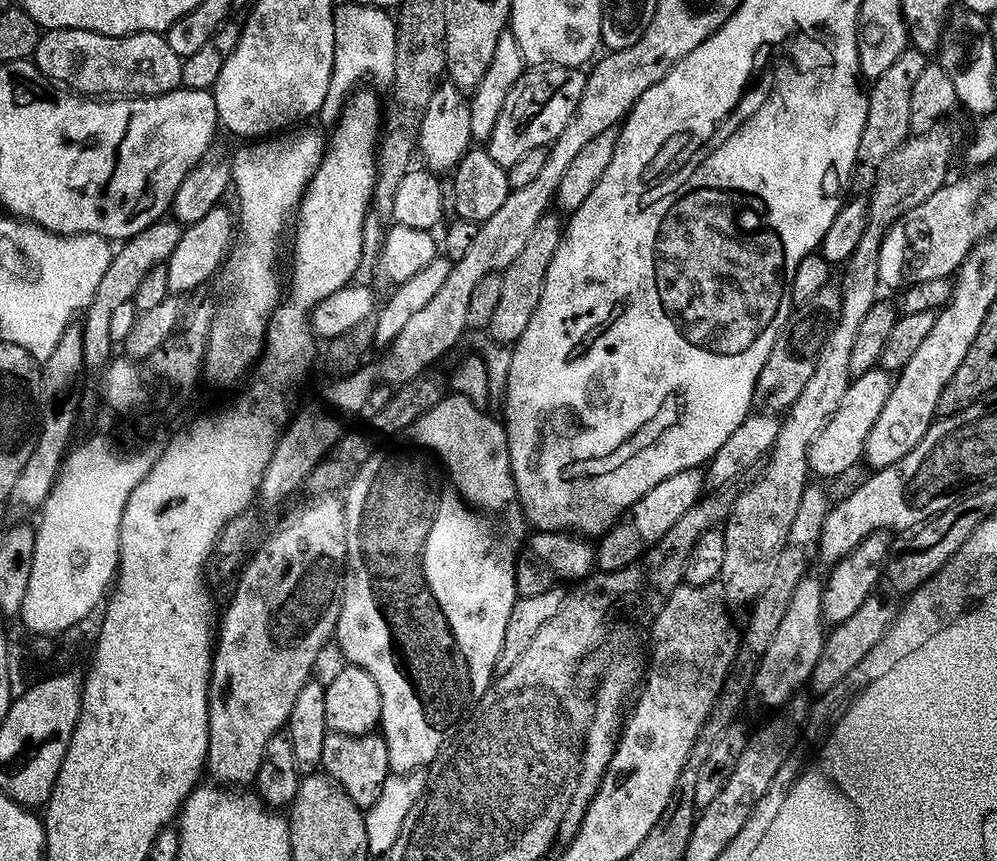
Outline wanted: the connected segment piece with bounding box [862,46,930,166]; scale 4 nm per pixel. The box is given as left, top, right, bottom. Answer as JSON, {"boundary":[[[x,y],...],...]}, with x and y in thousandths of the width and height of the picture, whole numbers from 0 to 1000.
{"boundary":[[[919,53],[912,55],[910,60],[885,86],[885,91],[878,94],[873,107],[873,120],[871,123],[871,145],[867,152],[866,180],[871,181],[871,186],[878,193],[883,193],[891,186],[903,171],[905,171],[912,159],[916,157],[917,129],[916,116],[918,96],[921,91],[930,81],[933,75],[933,67],[927,60],[922,60]]]}

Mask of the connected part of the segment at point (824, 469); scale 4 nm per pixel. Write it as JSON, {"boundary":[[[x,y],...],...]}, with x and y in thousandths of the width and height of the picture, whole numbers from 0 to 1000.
{"boundary":[[[876,430],[868,437],[856,440],[845,467],[840,483],[832,490],[821,515],[814,521],[813,547],[822,553],[843,553],[851,548],[859,538],[868,533],[867,524],[871,517],[873,504],[881,495],[885,479],[889,476],[889,467],[893,467],[897,437],[891,430]]]}

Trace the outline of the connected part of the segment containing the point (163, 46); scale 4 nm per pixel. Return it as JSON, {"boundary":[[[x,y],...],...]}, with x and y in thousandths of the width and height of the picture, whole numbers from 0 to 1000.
{"boundary":[[[58,33],[49,36],[36,58],[35,73],[54,93],[96,114],[155,114],[178,106],[185,96],[185,70],[173,57],[168,41],[136,37],[132,42],[104,42],[85,33]]]}

